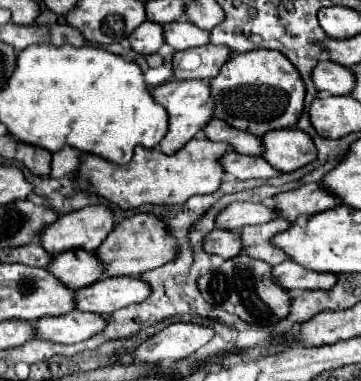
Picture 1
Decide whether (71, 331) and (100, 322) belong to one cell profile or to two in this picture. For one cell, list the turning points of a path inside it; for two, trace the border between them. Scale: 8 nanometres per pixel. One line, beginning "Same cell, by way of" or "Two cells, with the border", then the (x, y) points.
Same cell, by way of (85, 326)

